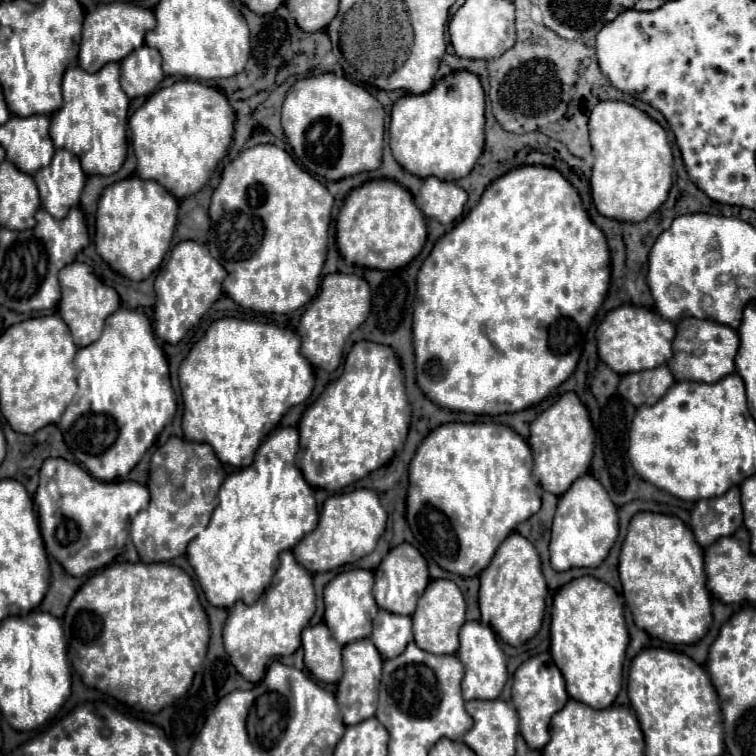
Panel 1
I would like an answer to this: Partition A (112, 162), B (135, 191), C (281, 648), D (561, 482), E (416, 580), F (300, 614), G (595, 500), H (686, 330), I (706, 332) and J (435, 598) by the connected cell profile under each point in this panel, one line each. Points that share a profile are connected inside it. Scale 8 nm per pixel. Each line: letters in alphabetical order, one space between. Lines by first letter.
A
B
C F
D
E
G
H I
J

